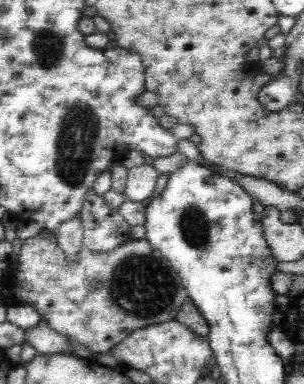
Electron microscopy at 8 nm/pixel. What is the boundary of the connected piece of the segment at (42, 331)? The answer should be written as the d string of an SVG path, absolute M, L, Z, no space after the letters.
M40 316L37 326L27 328L25 331L25 340L29 345L35 348L39 354L57 354L57 352L66 352L73 354L71 345L67 343L67 339L62 334L55 332L49 326L48 320Z

